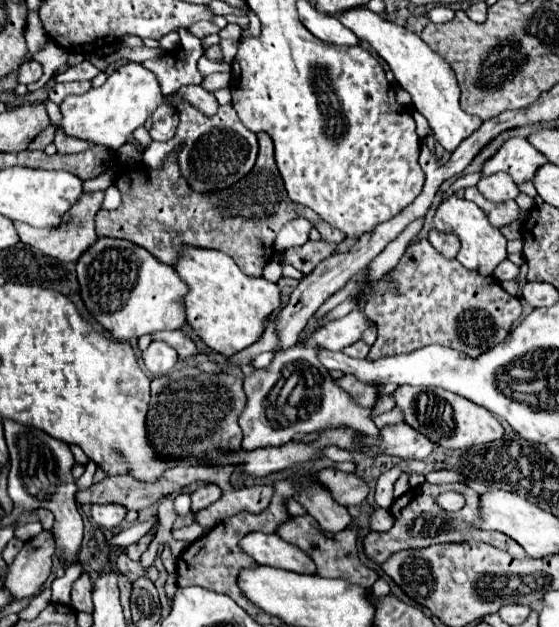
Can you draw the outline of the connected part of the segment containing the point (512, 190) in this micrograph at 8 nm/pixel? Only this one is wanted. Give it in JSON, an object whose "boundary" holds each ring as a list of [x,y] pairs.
{"boundary":[[[494,173],[494,175],[482,177],[478,183],[478,191],[488,201],[508,201],[508,199],[516,199],[520,193],[518,185],[506,173]]]}

